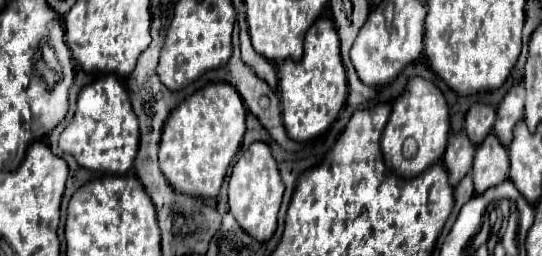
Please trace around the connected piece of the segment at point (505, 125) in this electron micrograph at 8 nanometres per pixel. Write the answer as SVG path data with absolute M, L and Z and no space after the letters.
M518 82L506 92L506 96L502 98L498 106L498 114L496 114L494 132L504 146L512 142L512 130L516 122L522 120L522 116L524 116L524 86L522 82Z

